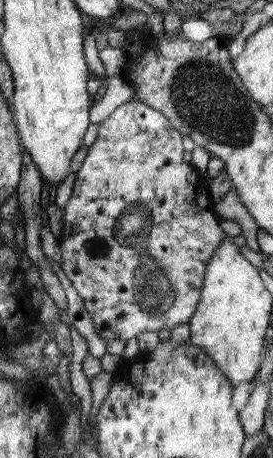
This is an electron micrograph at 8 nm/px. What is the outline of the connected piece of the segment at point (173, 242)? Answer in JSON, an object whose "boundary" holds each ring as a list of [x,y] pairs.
{"boundary":[[[134,99],[117,107],[110,117],[99,124],[98,137],[88,147],[88,154],[83,164],[73,176],[75,181],[72,185],[72,195],[64,207],[64,227],[59,242],[62,248],[61,268],[83,299],[85,308],[90,312],[95,323],[96,331],[106,341],[111,339],[128,341],[132,337],[137,338],[145,331],[158,333],[160,329],[172,329],[178,323],[188,323],[194,317],[202,299],[206,268],[211,263],[212,257],[219,251],[222,241],[229,238],[228,231],[224,231],[222,220],[216,219],[214,205],[217,201],[210,197],[210,179],[203,171],[200,171],[200,167],[196,167],[196,163],[192,163],[192,159],[188,159],[188,147],[184,147],[184,137],[184,133],[176,129],[163,112],[143,101]]]}

